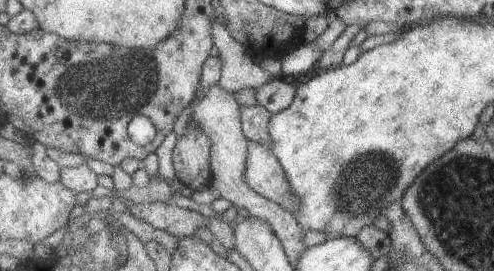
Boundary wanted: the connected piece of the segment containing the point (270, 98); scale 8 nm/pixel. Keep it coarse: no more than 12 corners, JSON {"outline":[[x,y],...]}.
{"outline":[[269,81],[255,91],[258,103],[276,114],[293,103],[295,85]]}

